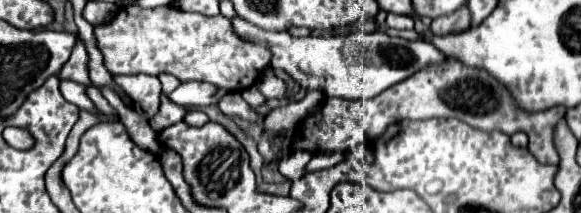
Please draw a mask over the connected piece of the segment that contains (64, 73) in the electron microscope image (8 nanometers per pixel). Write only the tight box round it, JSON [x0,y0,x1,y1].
[60,40,90,86]

